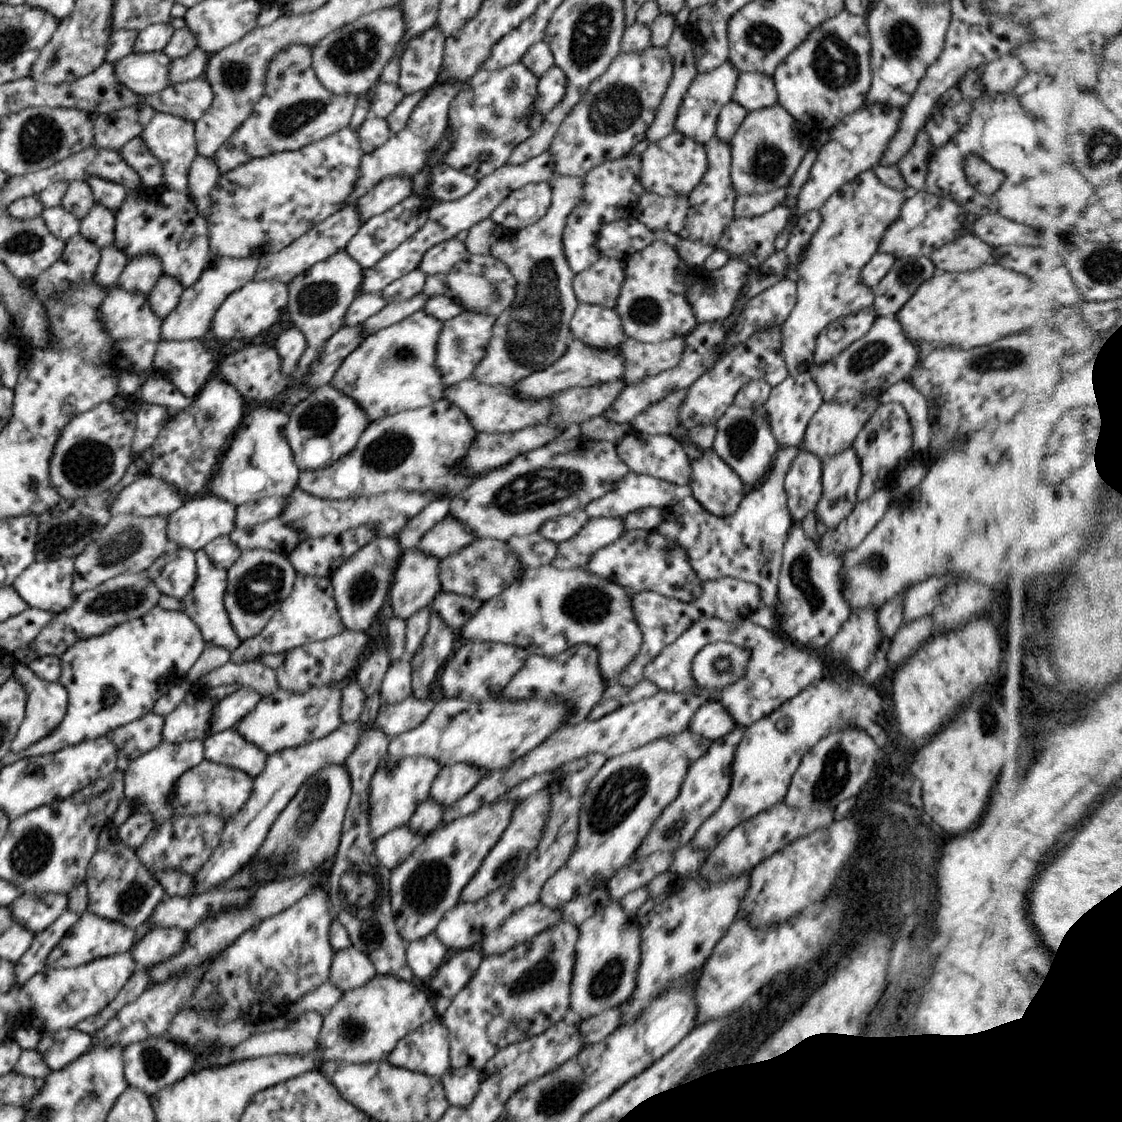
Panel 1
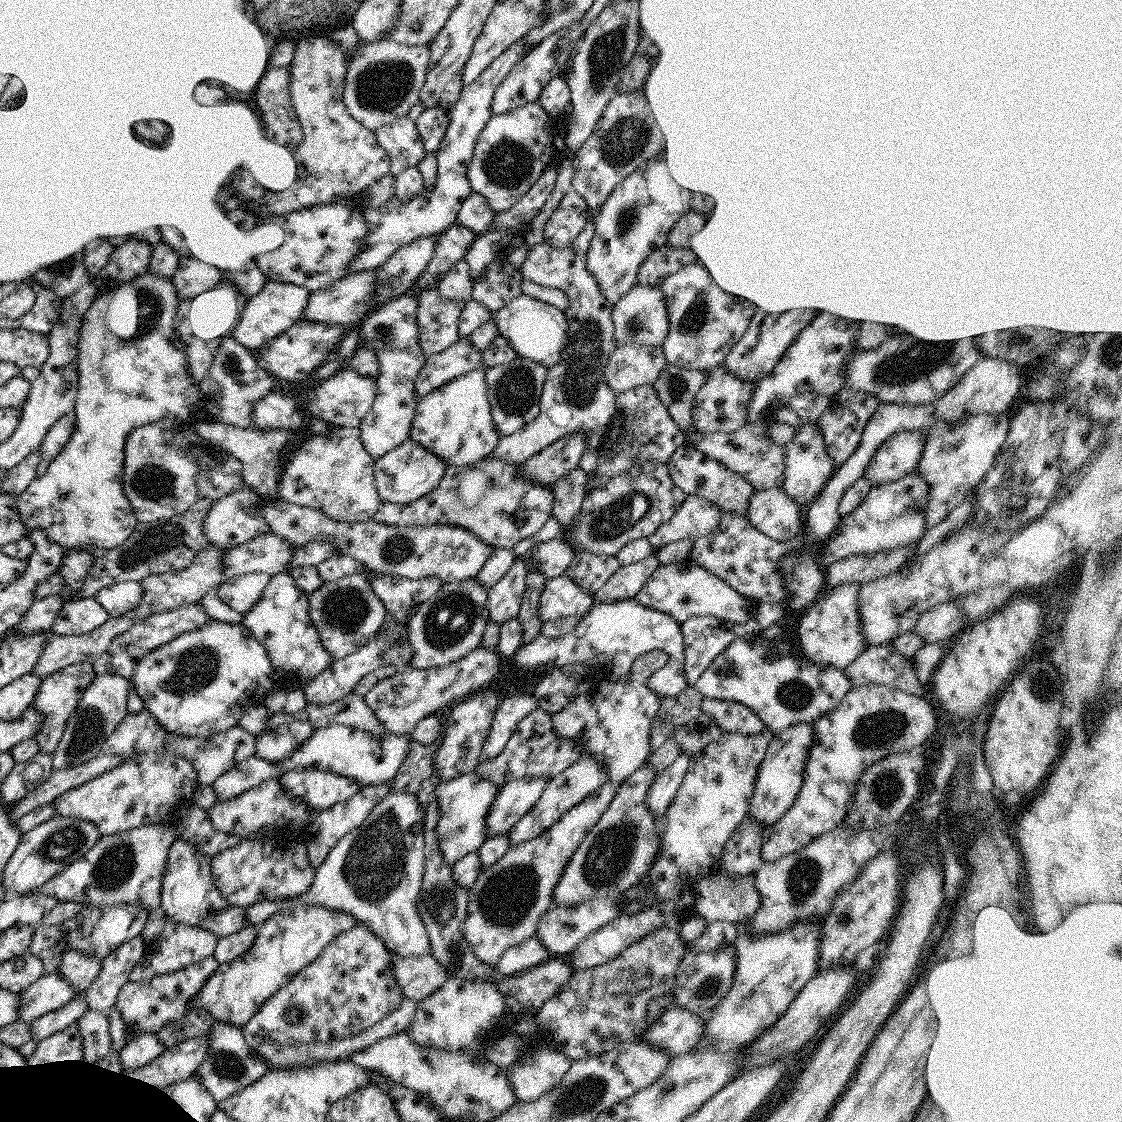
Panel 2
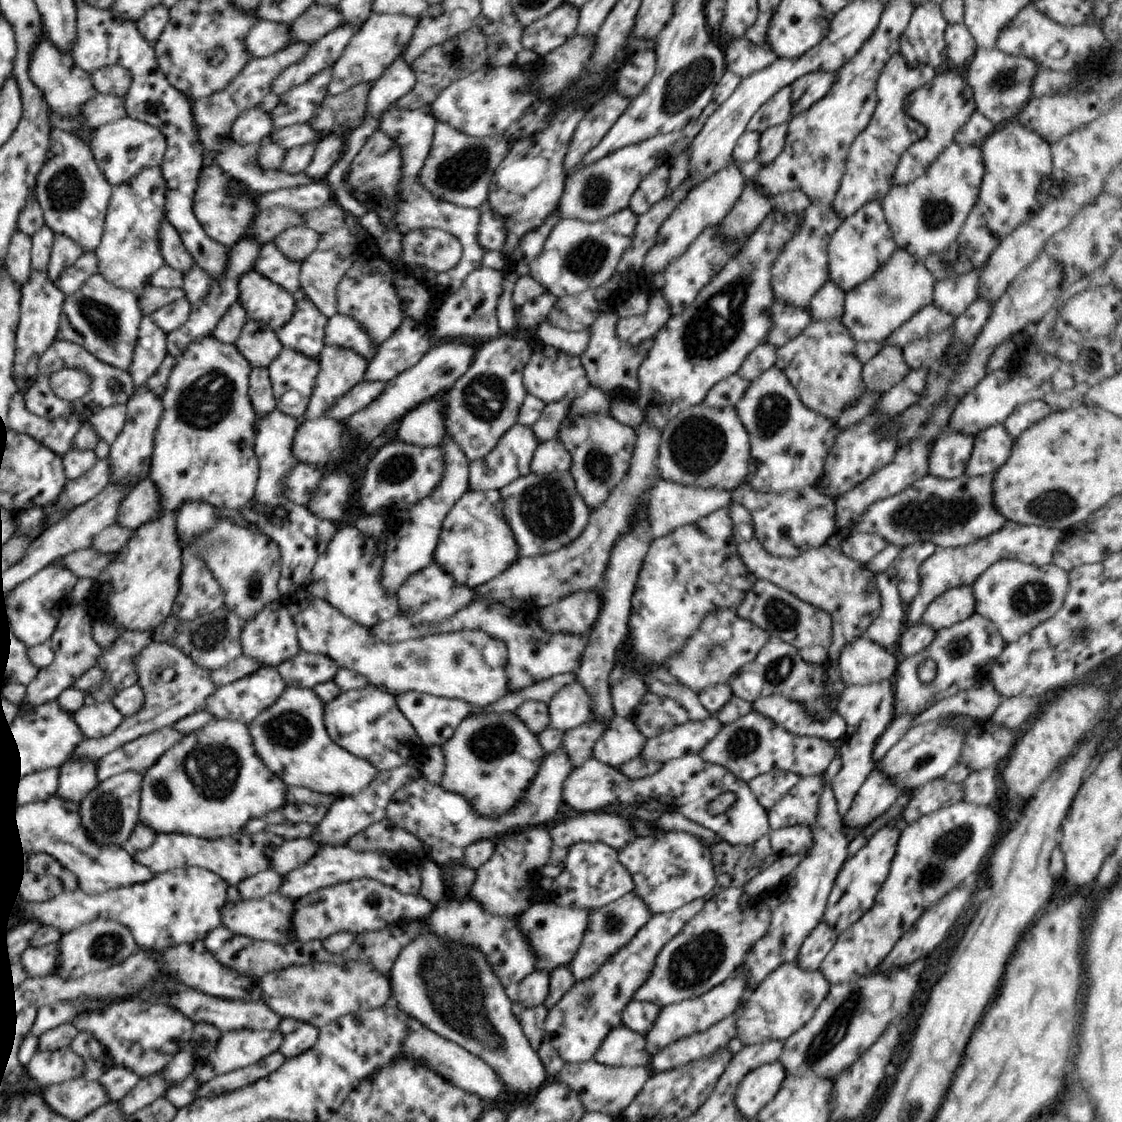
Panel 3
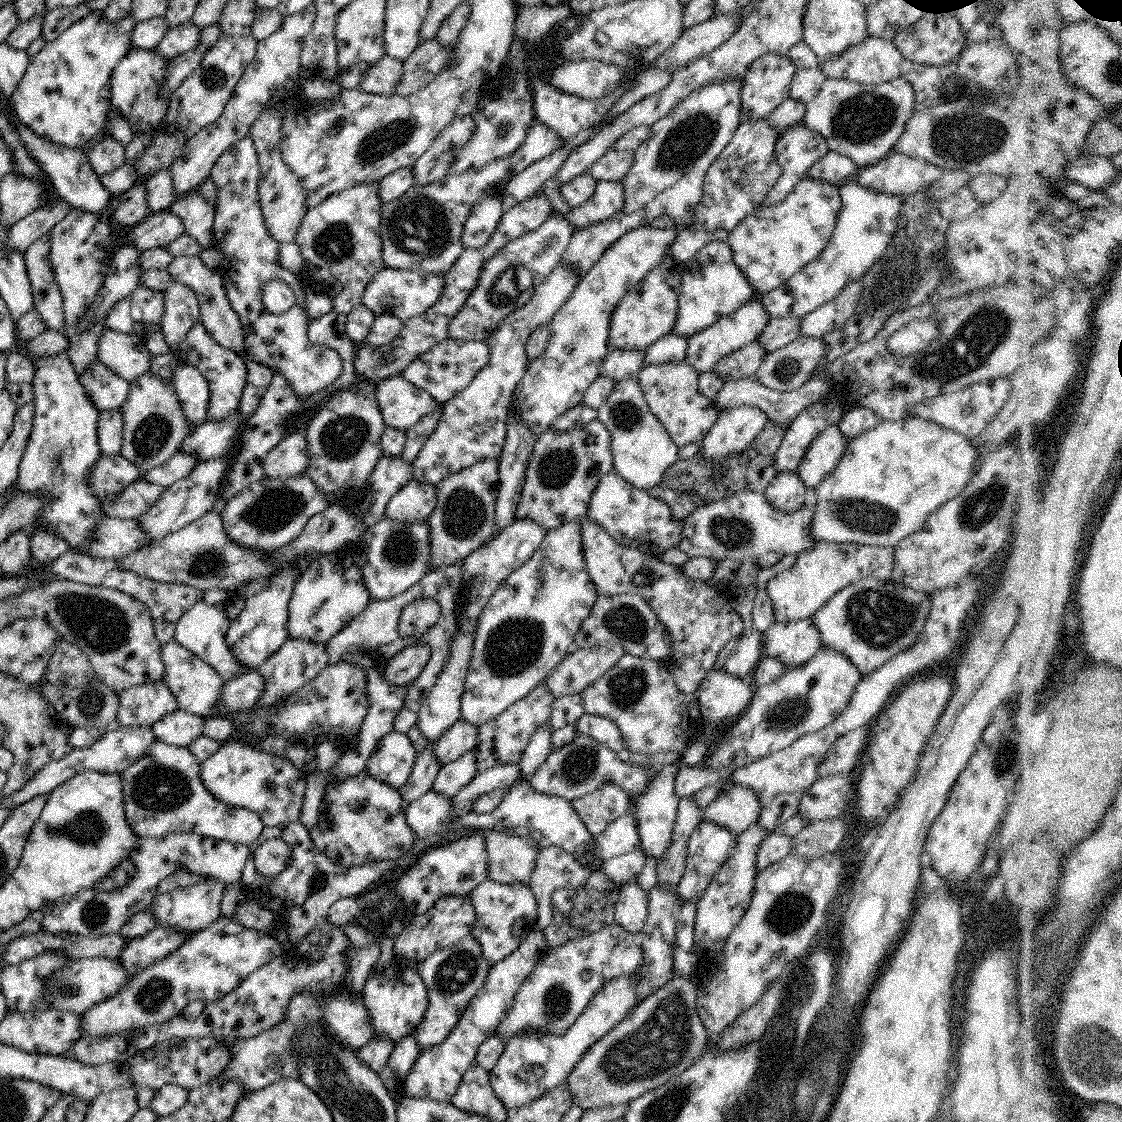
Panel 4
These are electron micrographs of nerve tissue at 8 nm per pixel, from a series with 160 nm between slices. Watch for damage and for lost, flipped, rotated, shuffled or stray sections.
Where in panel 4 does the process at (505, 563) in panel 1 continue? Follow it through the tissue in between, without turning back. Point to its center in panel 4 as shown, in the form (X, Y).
(453, 778)

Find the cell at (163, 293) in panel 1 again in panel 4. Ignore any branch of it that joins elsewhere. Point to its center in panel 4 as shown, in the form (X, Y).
(155, 423)

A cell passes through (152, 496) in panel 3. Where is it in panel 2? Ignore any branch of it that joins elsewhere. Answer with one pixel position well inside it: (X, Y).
(57, 439)

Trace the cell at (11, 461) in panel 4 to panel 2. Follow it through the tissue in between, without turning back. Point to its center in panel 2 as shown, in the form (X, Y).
(52, 396)

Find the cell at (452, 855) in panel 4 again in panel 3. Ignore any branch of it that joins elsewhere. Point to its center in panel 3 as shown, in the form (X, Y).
(613, 830)

